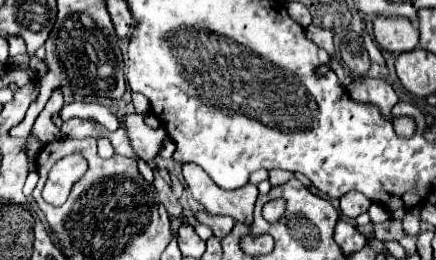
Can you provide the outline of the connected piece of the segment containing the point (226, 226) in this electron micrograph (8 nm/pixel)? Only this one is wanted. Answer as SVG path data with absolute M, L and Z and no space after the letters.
M197 211L197 213L195 213L195 217L197 217L197 221L199 221L199 223L203 223L203 225L211 227L211 229L213 229L213 233L217 235L217 239L223 239L223 237L233 229L233 225L235 225L235 221L233 221L231 217L225 217L225 215L213 217L213 215L205 213L205 211Z

